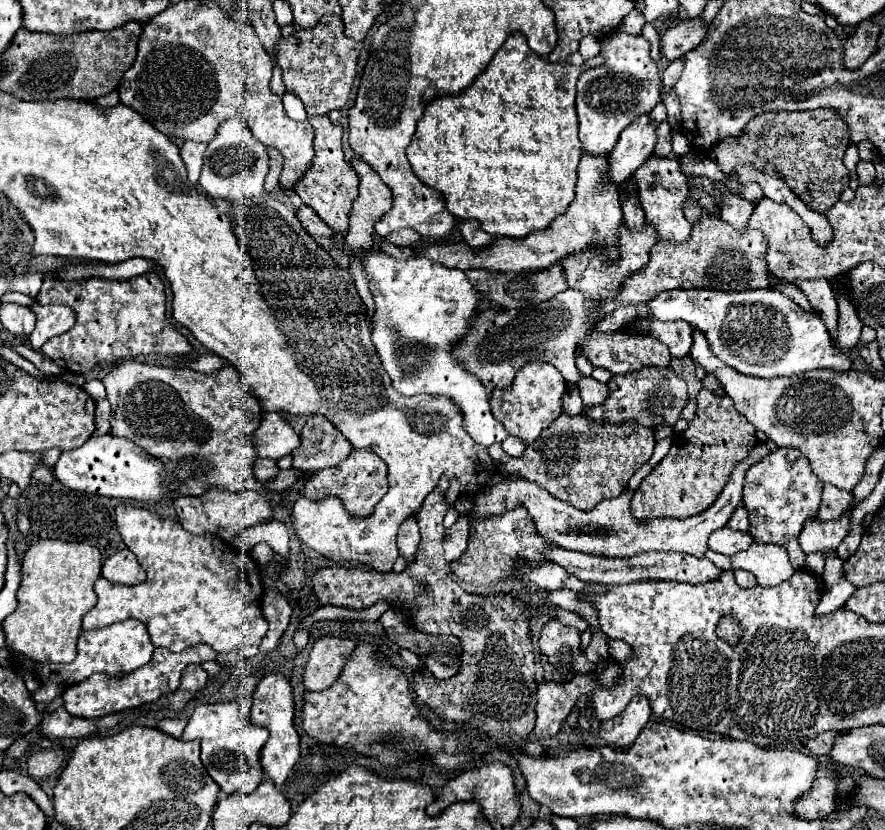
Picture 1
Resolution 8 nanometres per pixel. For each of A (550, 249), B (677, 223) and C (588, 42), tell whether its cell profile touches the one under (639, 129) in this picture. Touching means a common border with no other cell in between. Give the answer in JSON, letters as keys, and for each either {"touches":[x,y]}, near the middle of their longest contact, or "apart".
{"A":{"touches":[607,175]},"B":{"touches":[641,165]},"C":"apart"}

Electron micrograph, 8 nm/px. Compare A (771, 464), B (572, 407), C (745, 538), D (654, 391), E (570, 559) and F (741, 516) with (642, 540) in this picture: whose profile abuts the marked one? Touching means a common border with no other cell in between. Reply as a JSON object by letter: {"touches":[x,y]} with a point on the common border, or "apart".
{"A":{"touches":[745,475]},"B":"apart","C":{"touches":[712,532]},"D":"apart","E":{"touches":[630,556]},"F":{"touches":[732,514]}}

